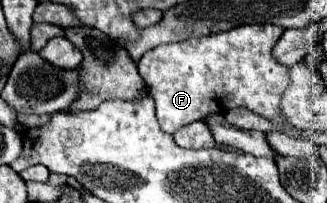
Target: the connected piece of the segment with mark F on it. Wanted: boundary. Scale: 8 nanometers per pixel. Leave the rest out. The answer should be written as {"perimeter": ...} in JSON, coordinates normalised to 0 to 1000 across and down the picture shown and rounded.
{"perimeter":[[[749,118],[694,158],[590,177],[541,217],[498,217],[474,246],[456,246],[419,315],[425,365],[456,424],[456,473],[480,502],[480,591],[492,640],[511,660],[535,660],[560,621],[578,621],[584,601],[602,601],[633,562],[670,562],[713,532],[755,532],[823,601],[878,611],[859,562],[859,483],[884,424],[881,330],[853,315],[832,276],[835,227],[859,187],[859,167],[865,138],[835,118]]]}

